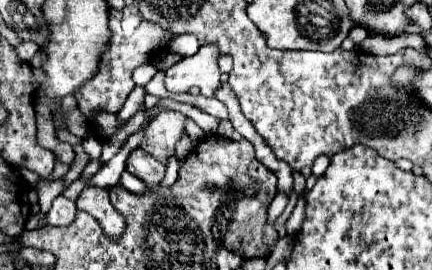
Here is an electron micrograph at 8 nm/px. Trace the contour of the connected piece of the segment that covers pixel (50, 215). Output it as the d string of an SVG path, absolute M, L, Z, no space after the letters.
M61 194L61 196L57 196L53 200L51 210L47 212L47 224L53 224L53 226L69 226L73 222L73 218L75 218L75 212L77 212L75 202L67 200Z

